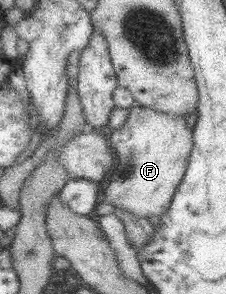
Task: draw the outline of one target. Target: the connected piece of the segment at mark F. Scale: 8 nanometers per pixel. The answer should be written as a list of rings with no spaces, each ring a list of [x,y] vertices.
[[[138,103],[131,106],[126,121],[108,135],[109,144],[116,151],[116,161],[106,187],[106,202],[147,220],[152,216],[162,217],[186,174],[193,135],[184,116],[162,113]]]

